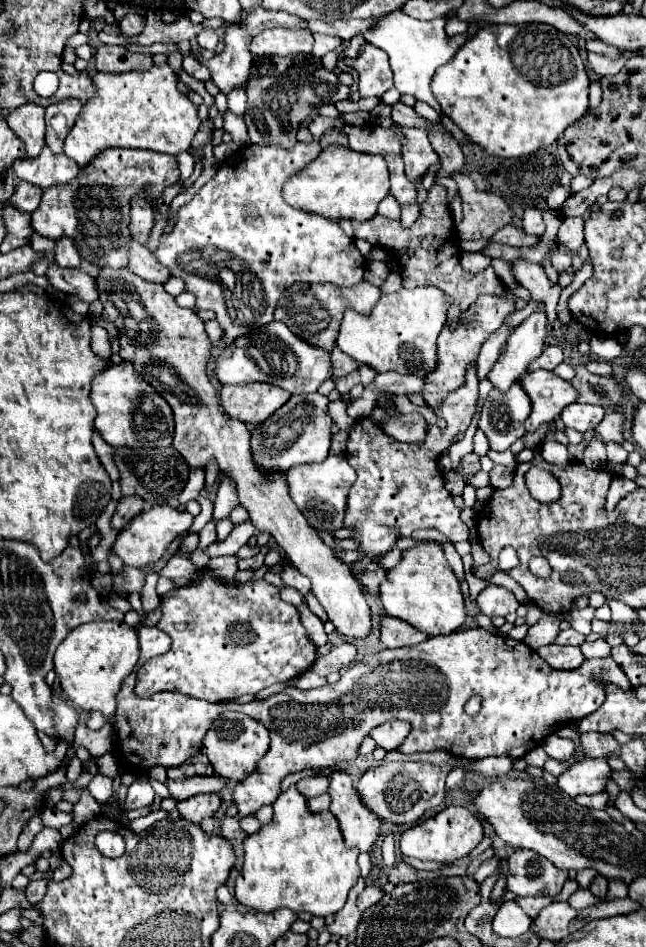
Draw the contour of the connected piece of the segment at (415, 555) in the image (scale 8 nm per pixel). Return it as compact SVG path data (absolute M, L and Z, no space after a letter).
M425 540L409 550L403 550L401 560L395 568L387 570L387 578L381 584L381 602L387 616L399 618L433 636L451 634L465 622L465 598L461 594L459 580L455 578L443 548L433 540Z

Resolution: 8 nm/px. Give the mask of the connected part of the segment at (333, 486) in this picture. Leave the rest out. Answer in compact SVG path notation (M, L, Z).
M329 456L321 464L293 466L285 476L293 502L301 512L307 512L307 520L313 528L333 534L343 526L343 518L347 510L347 494L357 480L357 472L349 466L345 456Z

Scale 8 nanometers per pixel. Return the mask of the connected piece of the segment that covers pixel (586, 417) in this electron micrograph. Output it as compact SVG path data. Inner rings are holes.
M577 402L561 412L563 424L567 428L575 428L581 434L587 430L595 430L597 424L603 420L603 416L605 416L605 410L601 406L577 404Z

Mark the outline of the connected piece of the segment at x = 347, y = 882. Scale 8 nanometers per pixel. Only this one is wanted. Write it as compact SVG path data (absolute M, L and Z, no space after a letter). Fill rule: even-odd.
M295 786L279 794L273 808L275 808L273 820L261 826L255 834L249 834L245 838L243 874L239 874L235 882L237 902L259 912L289 908L293 912L309 912L321 918L339 912L347 902L349 890L357 884L361 874L357 866L357 856L359 856L357 848L347 848L341 838L337 818L333 818L331 812L311 812L307 808L307 798Z

